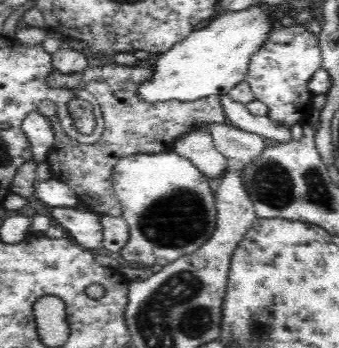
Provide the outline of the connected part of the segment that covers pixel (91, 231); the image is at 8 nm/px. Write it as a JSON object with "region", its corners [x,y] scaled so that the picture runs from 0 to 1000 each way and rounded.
{"region":[[[156,595],[147,612],[159,644],[189,655],[195,675],[254,716],[301,707],[307,661],[283,612],[215,595]]]}

